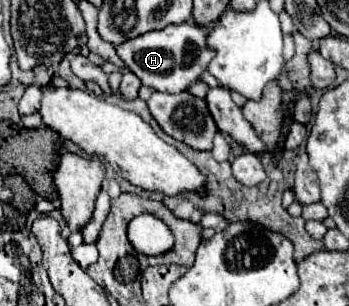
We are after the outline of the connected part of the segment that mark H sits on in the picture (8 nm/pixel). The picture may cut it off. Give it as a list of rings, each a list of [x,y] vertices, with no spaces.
[[[184,21],[180,25],[168,25],[166,29],[150,31],[136,39],[130,39],[118,45],[116,51],[122,57],[124,65],[142,79],[142,85],[162,93],[180,93],[200,81],[200,75],[206,71],[210,59],[214,57],[214,51],[206,45],[208,33],[210,27]]]

